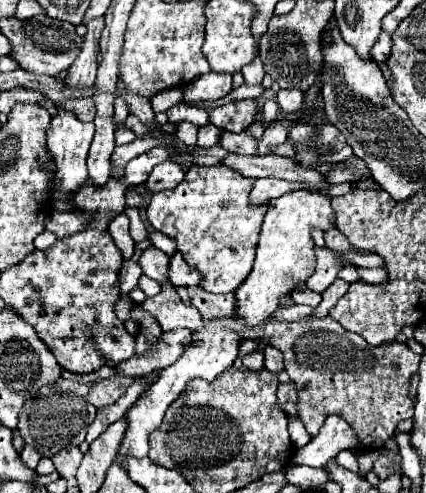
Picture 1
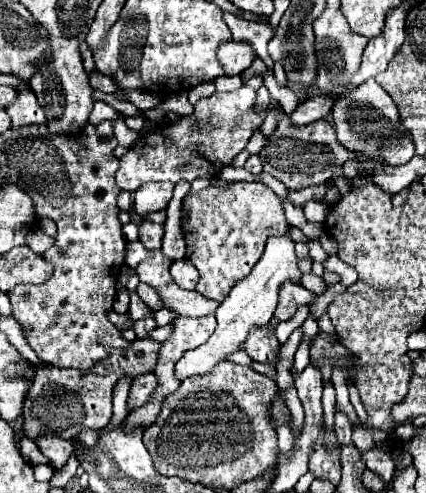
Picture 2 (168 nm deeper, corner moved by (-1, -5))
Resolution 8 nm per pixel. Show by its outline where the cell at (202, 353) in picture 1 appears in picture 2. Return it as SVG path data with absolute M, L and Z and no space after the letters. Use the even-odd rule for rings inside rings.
M289 228L283 236L279 236L279 238L271 236L267 240L265 252L263 252L261 260L253 266L251 274L247 278L243 278L241 282L237 282L237 286L233 286L229 296L217 308L217 312L215 312L215 318L217 318L215 332L209 336L209 340L205 344L201 344L193 350L187 350L179 358L179 362L175 364L175 378L179 382L183 382L189 376L209 374L219 362L227 360L229 354L239 352L241 344L247 340L249 332L253 328L265 326L273 318L273 312L275 312L277 302L279 302L279 290L287 280L291 280L295 284L301 284L301 272L297 268L297 256L295 256L295 242L291 240Z

